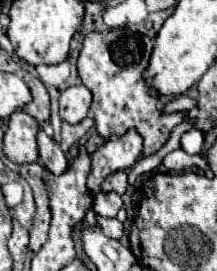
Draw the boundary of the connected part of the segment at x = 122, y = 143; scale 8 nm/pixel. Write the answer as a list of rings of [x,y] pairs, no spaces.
[[[136,129],[126,131],[122,137],[108,139],[102,147],[92,153],[92,171],[88,175],[88,189],[92,193],[100,191],[102,181],[116,173],[134,167],[142,157],[142,135]]]

